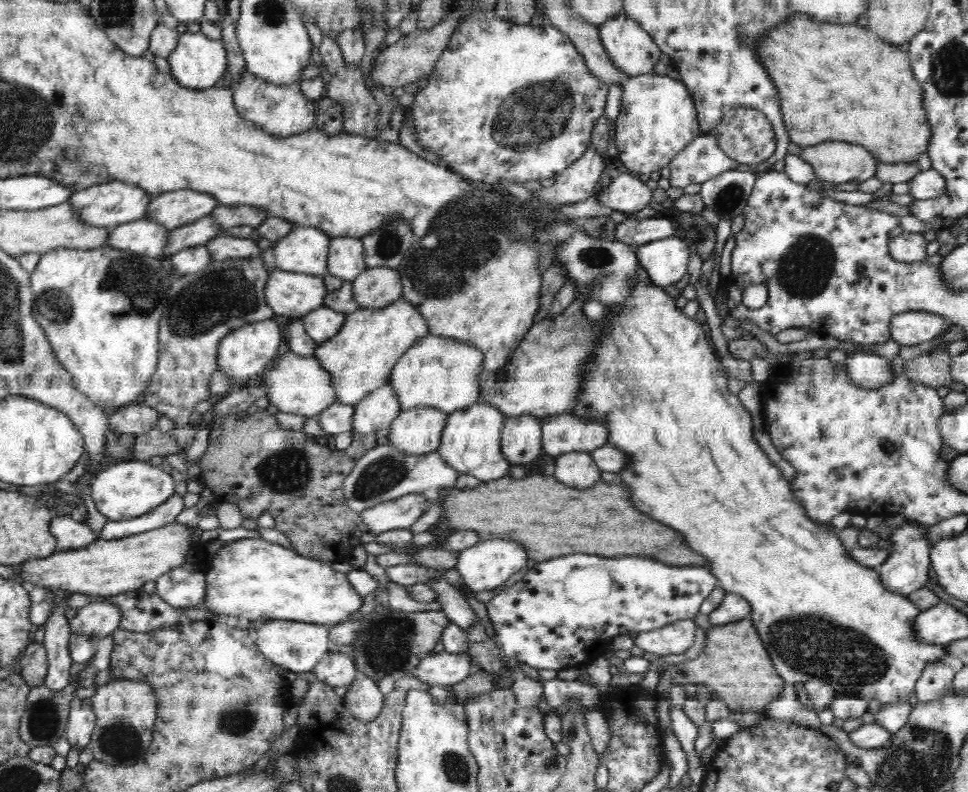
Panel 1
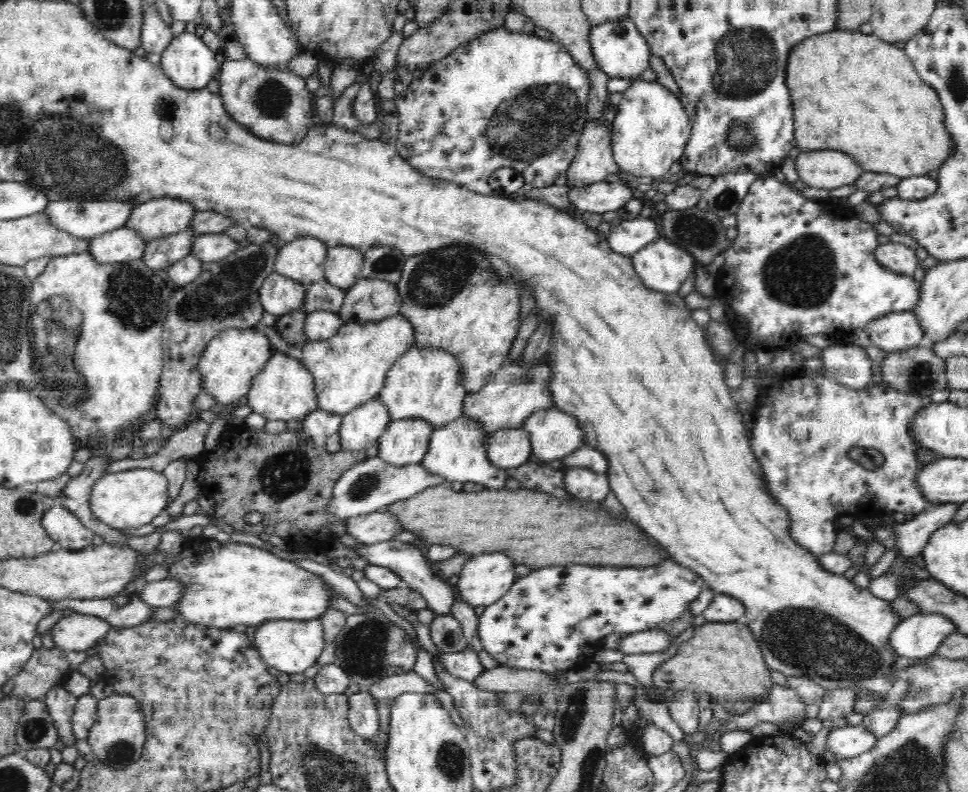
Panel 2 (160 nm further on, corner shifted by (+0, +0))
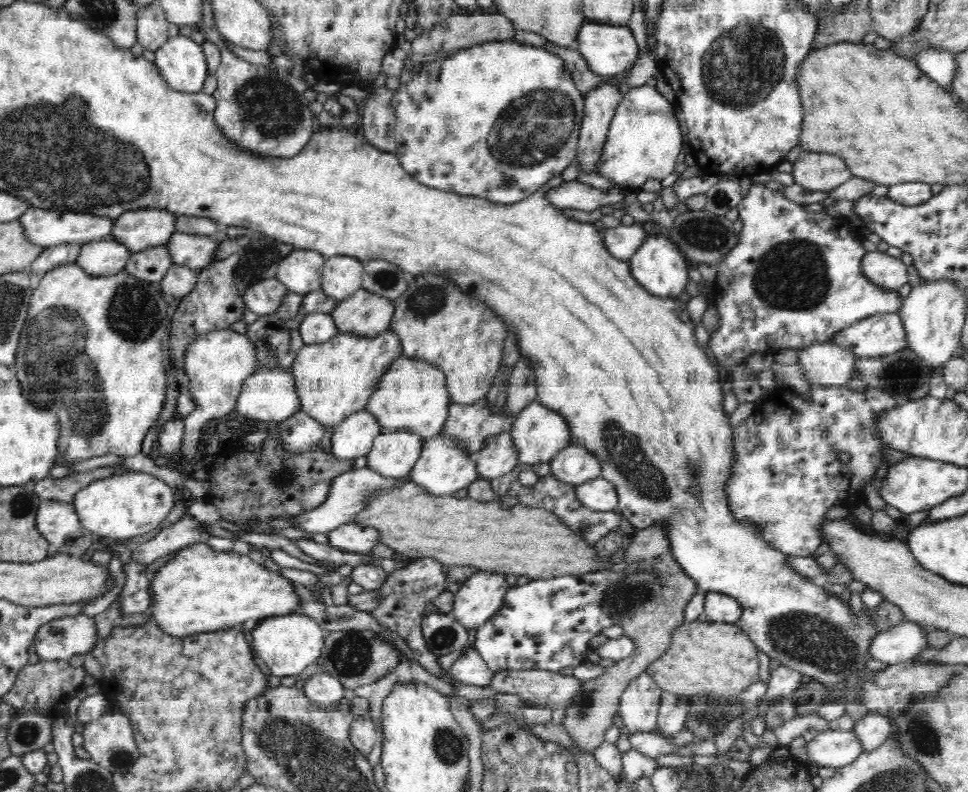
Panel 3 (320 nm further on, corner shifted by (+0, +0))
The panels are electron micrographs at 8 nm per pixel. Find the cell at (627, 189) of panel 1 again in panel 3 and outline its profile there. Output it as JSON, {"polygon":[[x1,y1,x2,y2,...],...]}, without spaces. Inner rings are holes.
{"polygon":[[564,181,560,186,547,192,547,201,557,209,574,208,576,210,596,210,604,204,614,204,620,202,625,195,625,191,616,190,596,190,591,185,580,183,580,181]]}

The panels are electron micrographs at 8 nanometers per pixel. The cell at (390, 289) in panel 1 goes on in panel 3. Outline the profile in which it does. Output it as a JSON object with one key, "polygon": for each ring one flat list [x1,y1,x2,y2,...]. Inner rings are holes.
{"polygon":[[360,287,348,299,340,301,330,316,340,333,372,337,389,328,394,312,395,306,388,298]]}

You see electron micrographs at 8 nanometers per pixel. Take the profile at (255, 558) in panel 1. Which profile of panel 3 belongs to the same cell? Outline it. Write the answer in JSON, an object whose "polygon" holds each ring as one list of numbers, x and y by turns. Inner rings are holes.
{"polygon":[[207,543,180,549,152,574,149,586,155,601,146,614,168,636,174,637,224,631,240,627,250,618,259,622,260,618,280,616,300,606,300,598,282,575,268,572,266,567,252,562,247,554,242,556,234,550,214,552]]}

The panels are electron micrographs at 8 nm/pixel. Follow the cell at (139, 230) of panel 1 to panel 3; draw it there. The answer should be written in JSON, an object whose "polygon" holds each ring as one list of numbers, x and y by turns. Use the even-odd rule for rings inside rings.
{"polygon":[[108,236,84,244,75,264,92,276,113,276,124,269,130,256,130,249]]}

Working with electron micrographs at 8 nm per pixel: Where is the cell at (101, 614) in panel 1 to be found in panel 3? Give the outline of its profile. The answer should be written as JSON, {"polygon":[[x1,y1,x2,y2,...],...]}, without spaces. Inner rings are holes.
{"polygon":[[84,614,78,616,64,616,43,624,35,636,36,654,39,660,66,660,74,654,84,654,91,650,98,641,96,621]]}

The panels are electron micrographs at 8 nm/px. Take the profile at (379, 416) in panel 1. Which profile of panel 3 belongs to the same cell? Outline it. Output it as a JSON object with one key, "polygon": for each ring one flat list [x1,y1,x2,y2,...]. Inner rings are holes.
{"polygon":[[367,409,350,414,332,428,331,453,342,460,366,456,381,433,379,420]]}

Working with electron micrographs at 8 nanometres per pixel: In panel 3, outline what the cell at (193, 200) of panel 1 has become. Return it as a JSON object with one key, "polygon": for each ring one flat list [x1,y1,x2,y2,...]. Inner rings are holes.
{"polygon":[[140,208,123,212,115,220,111,238,124,244,132,253,140,252,157,245,166,245,176,232,175,222,178,216,162,208]]}

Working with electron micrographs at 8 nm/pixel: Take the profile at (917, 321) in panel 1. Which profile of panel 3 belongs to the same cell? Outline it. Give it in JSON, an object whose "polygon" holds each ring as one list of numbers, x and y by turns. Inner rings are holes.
{"polygon":[[898,312,859,320,837,332,833,340,859,358,884,356,907,348,907,332]]}

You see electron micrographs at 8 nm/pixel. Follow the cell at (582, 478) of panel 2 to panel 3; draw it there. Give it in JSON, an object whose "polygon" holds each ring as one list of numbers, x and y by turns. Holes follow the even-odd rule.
{"polygon":[[600,476,584,484,574,486,578,500,591,510,613,512,618,506,618,495,615,486]]}

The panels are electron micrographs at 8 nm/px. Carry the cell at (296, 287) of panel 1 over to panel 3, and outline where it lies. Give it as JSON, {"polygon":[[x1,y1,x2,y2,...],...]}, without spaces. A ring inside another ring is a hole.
{"polygon":[[270,277,248,287,244,292,244,305,248,306,248,311,258,316,275,314,284,302,284,296,290,294,282,282]]}

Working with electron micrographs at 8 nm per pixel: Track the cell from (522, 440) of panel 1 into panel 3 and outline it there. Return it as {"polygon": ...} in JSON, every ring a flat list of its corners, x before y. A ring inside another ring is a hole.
{"polygon":[[509,431,491,436,475,457,478,479,494,480,518,466,519,451]]}

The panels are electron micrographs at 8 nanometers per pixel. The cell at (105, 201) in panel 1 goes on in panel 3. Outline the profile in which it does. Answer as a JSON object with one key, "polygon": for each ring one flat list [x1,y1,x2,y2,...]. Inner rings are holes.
{"polygon":[[30,206,18,218,22,221,24,230,27,230,28,241,32,245,43,246,44,249,56,247,60,244,77,243,82,246,96,240,104,239,112,234,115,220,110,216,96,216,88,212,68,212,67,209,46,209]]}

